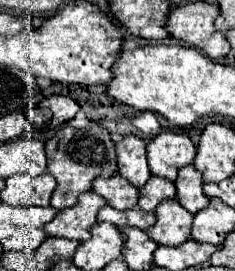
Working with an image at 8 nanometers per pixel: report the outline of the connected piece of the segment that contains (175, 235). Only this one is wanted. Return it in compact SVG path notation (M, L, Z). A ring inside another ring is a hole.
M168 199L156 207L156 223L146 231L158 245L180 245L190 239L190 223L194 215L176 199Z

